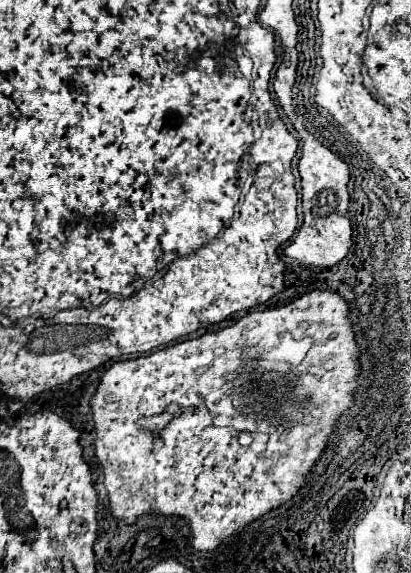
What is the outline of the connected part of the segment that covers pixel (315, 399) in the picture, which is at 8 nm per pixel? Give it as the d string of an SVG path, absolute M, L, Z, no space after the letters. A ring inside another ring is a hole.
M308 292L302 298L280 306L280 308L272 308L272 310L256 310L250 312L246 316L242 316L240 320L236 320L234 324L222 328L222 330L214 330L214 332L206 332L200 338L194 340L186 340L180 344L174 344L170 348L158 350L150 356L140 356L134 360L126 360L126 362L116 362L110 366L110 370L102 376L102 382L98 384L96 396L92 400L92 414L94 414L94 424L96 424L96 458L104 468L104 486L108 490L108 498L110 498L110 510L116 518L126 520L128 524L134 524L138 516L142 514L178 514L182 518L186 518L190 522L190 530L192 530L192 546L198 550L214 550L218 544L228 542L232 536L236 536L248 522L260 518L262 514L266 514L272 508L278 508L280 504L284 504L286 500L290 500L296 490L302 486L306 474L310 472L310 468L316 464L316 460L320 458L322 450L328 444L328 438L332 434L332 428L338 420L340 414L344 414L348 409L356 404L354 399L354 391L359 386L358 375L360 373L360 365L358 362L360 356L360 348L356 346L354 340L354 332L352 332L352 324L348 320L348 304L342 296L334 294L334 292ZM294 344L328 344L328 352L320 346L310 346L310 348L302 348L302 346L294 346ZM226 384L234 384L236 388L246 388L250 392L254 392L254 422L256 426L262 424L262 444L260 442L252 442L248 444L248 448L244 448L236 436L240 436L240 432L236 432L236 428L232 426L214 426L212 420L212 412L206 408L206 396L212 390L222 390Z

